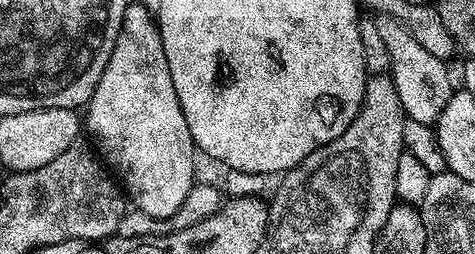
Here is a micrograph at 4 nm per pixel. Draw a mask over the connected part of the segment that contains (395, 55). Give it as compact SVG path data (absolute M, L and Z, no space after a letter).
M377 16L376 22L383 43L387 46L389 72L406 117L415 122L436 125L455 91L455 84L449 81L449 72L445 69L448 68L446 61L435 58L435 54L427 54L427 50L423 50L423 46L415 42L413 35L398 20L392 20L389 16Z

